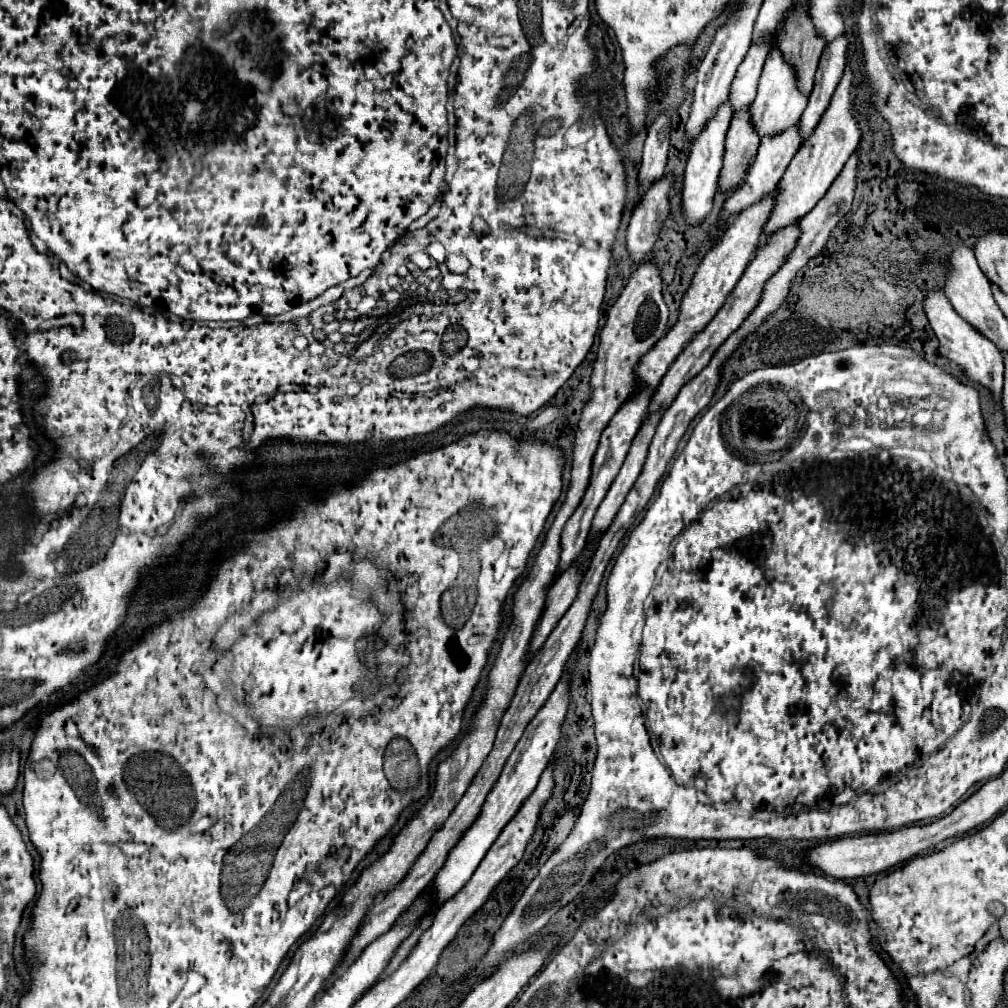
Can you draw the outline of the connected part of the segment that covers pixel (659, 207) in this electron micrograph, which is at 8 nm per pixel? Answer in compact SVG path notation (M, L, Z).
M666 174L660 176L646 190L646 194L642 196L632 214L626 238L634 266L640 264L640 260L646 260L646 256L652 252L660 228L670 214L670 190L672 178Z

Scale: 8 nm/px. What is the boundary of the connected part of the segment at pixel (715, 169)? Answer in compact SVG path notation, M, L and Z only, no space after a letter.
M724 100L716 112L712 114L712 118L704 124L704 130L694 138L692 142L692 152L686 164L686 176L684 176L684 192L682 192L682 208L686 214L686 220L690 222L690 226L698 226L708 212L712 210L712 198L718 190L718 176L722 170L722 158L724 158L724 138L730 126L730 120L734 116L732 104L730 100Z

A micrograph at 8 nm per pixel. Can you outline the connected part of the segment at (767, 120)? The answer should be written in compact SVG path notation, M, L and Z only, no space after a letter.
M776 46L768 54L768 60L766 60L762 76L760 76L758 94L752 102L752 122L756 122L758 134L764 136L764 134L776 134L776 130L786 130L788 126L792 126L792 122L800 120L806 104L808 104L808 96L800 92L800 88L796 84L794 68L786 62L782 50Z

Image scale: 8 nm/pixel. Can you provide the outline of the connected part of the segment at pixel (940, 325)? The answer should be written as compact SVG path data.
M932 290L926 294L924 312L926 312L926 318L932 326L932 330L936 332L936 336L940 340L940 354L950 358L952 362L956 362L972 382L980 382L980 384L988 386L994 392L994 396L998 398L998 394L1002 394L1000 390L1002 390L1002 376L1004 376L1004 360L1002 360L1002 352L998 350L998 346L992 340L988 340L986 336L982 336L972 324L968 324L952 308L944 290Z

